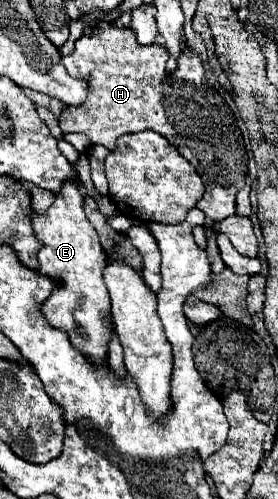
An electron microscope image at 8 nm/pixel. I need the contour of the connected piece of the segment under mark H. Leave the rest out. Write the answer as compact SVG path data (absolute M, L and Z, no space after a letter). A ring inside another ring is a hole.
M110 24L108 28L92 28L84 34L76 42L76 50L62 58L62 64L70 76L78 76L90 86L82 106L72 106L72 112L60 114L58 122L64 134L84 132L92 144L102 144L108 150L114 150L120 136L154 130L176 146L196 168L206 184L206 192L196 204L206 214L206 252L212 272L222 272L226 266L220 258L212 224L236 214L234 200L238 190L246 184L248 152L232 110L204 78L200 56L184 48L178 58L178 68L166 74L166 48L156 44L140 46L132 30L122 30Z

